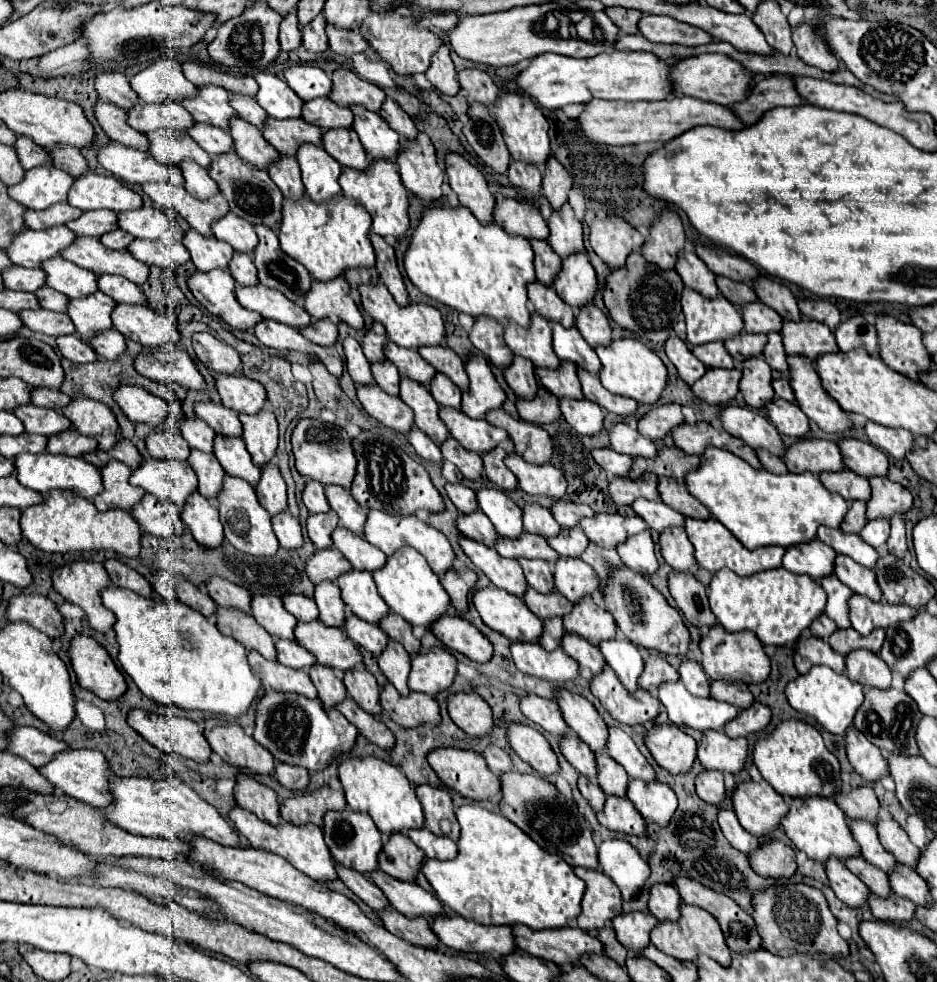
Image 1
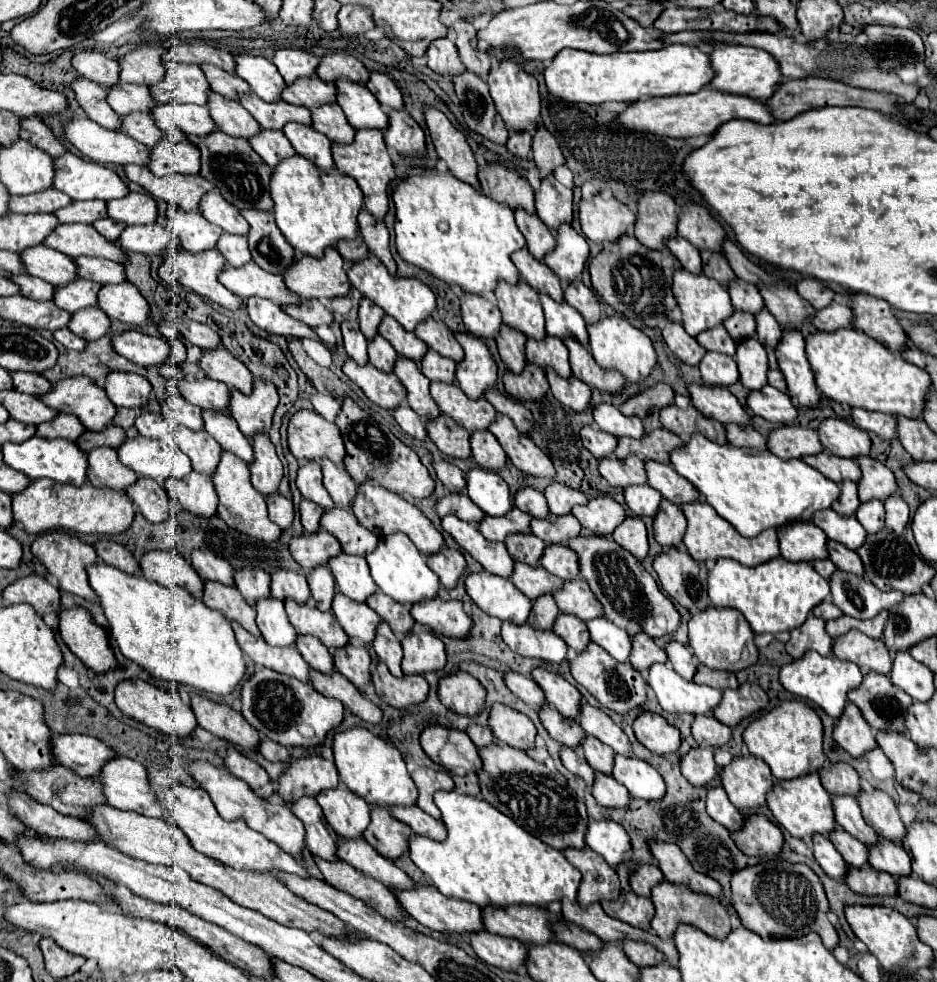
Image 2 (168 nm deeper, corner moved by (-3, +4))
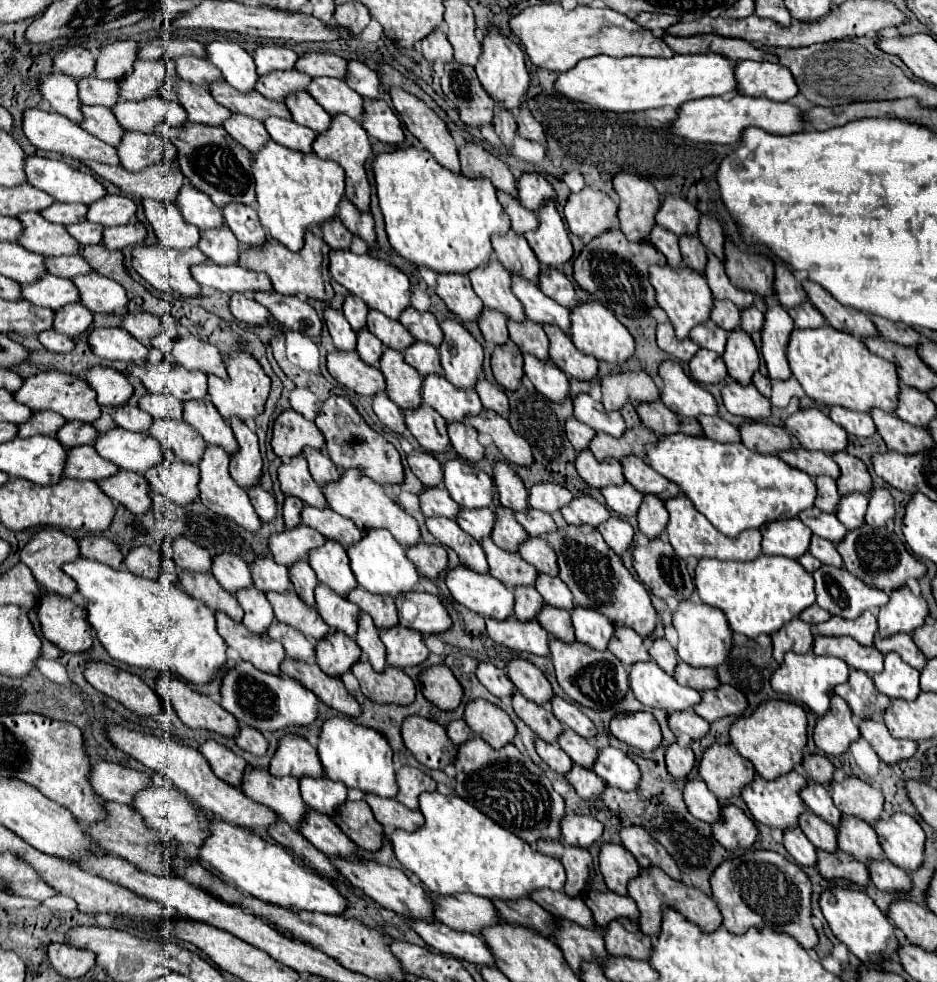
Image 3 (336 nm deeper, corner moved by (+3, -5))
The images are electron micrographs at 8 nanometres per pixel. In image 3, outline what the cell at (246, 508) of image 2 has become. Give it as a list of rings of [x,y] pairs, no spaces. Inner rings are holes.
[[[206,445],[204,449],[204,455],[198,463],[200,467],[200,481],[198,481],[198,489],[200,489],[200,499],[202,503],[212,509],[216,515],[222,515],[222,517],[230,517],[234,519],[240,527],[248,529],[248,531],[258,531],[260,529],[260,519],[248,499],[248,493],[236,485],[236,481],[230,477],[228,473],[228,465],[230,465],[230,455],[218,447],[218,445]]]

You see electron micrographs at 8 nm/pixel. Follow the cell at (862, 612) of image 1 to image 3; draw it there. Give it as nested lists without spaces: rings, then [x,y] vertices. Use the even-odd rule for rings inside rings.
[[[822,565],[820,569],[816,569],[812,573],[814,577],[814,591],[816,591],[816,603],[830,611],[832,615],[840,615],[844,619],[856,619],[862,615],[862,611],[866,609],[878,609],[882,605],[888,603],[888,595],[876,587],[866,585],[864,581],[860,581],[858,577],[854,577],[852,573],[848,573],[844,567],[836,569],[832,565]]]

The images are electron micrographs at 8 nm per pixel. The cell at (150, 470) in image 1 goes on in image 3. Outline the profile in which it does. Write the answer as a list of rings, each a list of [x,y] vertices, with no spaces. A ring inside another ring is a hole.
[[[120,427],[98,433],[94,449],[100,457],[134,473],[146,473],[146,469],[162,461],[164,453],[152,435],[132,433]]]

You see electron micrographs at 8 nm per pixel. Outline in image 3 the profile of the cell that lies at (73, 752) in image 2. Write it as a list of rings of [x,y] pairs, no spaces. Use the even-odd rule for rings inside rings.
[[[94,761],[90,779],[94,791],[106,801],[116,801],[128,807],[132,807],[132,797],[136,797],[144,785],[152,785],[150,775],[106,761]]]

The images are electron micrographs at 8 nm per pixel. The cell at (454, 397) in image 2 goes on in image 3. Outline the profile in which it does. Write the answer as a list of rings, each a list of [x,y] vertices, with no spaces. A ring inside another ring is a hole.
[[[444,375],[422,379],[422,401],[434,407],[446,421],[464,421],[468,415],[482,411],[480,397],[474,389],[456,389]]]

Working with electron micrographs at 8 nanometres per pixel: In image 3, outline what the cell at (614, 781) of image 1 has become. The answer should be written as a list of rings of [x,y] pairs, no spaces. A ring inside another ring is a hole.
[[[564,729],[558,737],[558,745],[568,753],[568,757],[582,765],[582,767],[592,767],[598,755],[598,749],[592,747],[592,743],[584,737],[580,737],[578,733],[572,733],[572,729]]]

